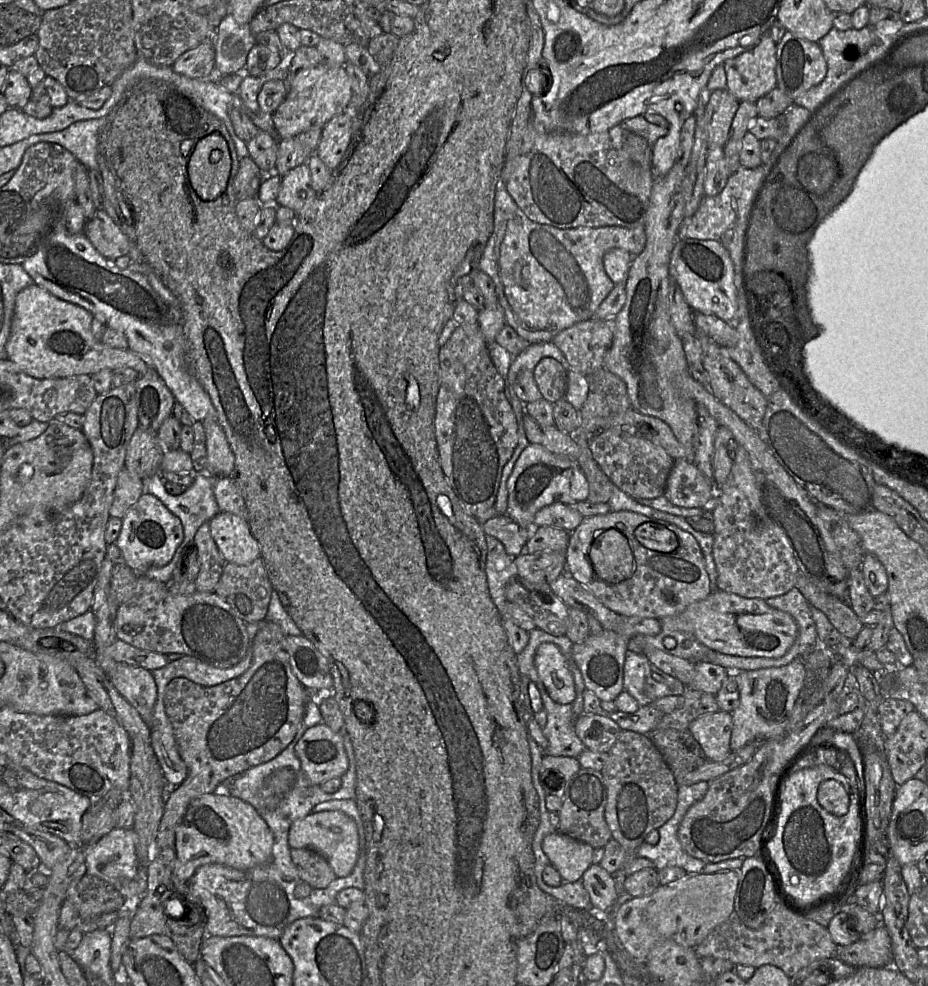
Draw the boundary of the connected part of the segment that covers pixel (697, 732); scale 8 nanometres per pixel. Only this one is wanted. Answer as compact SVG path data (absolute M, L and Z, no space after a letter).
M719 710L692 721L688 731L697 740L707 759L719 761L731 752L732 727L731 713Z

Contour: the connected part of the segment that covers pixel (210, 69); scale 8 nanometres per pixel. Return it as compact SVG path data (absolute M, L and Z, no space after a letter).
M203 41L182 54L171 66L174 72L188 78L213 78L215 73L215 48L210 41Z

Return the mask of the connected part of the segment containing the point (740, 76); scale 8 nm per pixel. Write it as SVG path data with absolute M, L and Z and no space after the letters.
M769 31L751 48L723 63L727 90L738 101L757 100L777 87L776 43Z

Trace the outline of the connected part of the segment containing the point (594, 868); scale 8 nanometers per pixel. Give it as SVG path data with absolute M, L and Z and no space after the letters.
M592 863L584 872L581 881L589 894L594 912L610 912L618 898L613 875L603 869L600 864Z

